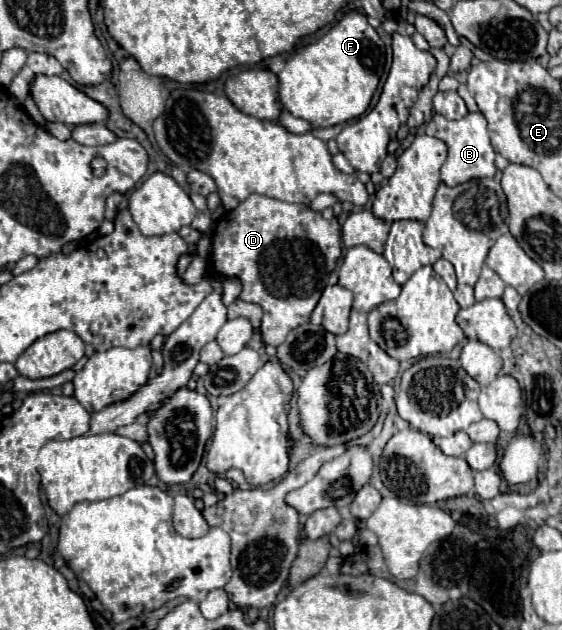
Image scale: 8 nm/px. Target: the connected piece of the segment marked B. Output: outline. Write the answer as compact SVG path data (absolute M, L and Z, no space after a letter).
M434 113L430 123L426 125L426 135L436 137L448 145L448 161L442 165L442 183L448 187L466 183L478 177L494 177L494 149L488 137L488 127L482 113L468 113L458 121L448 121L440 113Z

